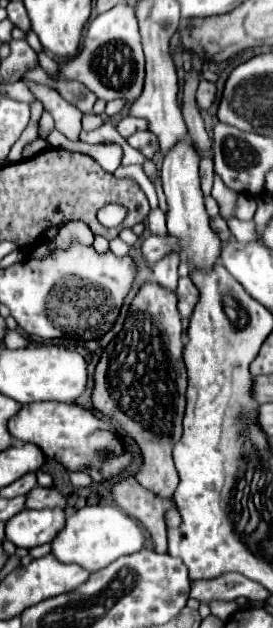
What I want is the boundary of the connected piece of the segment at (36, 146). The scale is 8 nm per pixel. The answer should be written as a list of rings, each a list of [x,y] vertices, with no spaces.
[[[33,139],[33,141],[29,141],[29,143],[23,147],[21,157],[23,157],[23,159],[31,159],[31,157],[35,157],[37,153],[43,153],[47,147],[51,147],[51,145],[45,143],[45,141],[41,141],[41,139]]]

